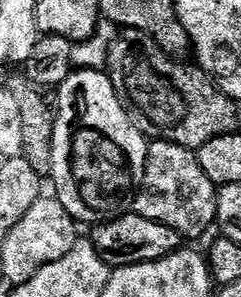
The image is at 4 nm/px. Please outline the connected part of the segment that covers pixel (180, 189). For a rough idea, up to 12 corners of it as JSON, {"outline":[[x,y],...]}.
{"outline":[[153,140],[134,211],[185,238],[215,226],[195,152]]}

